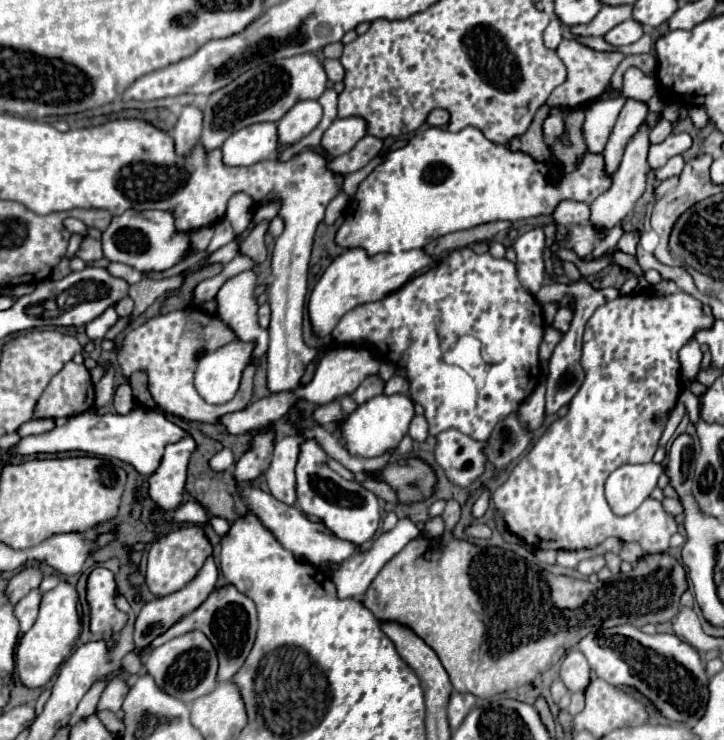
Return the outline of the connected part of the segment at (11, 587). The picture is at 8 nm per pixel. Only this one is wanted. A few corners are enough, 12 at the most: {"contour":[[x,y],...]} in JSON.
{"contour":[[24,567],[8,581],[8,597],[18,603],[42,583],[38,567]]}

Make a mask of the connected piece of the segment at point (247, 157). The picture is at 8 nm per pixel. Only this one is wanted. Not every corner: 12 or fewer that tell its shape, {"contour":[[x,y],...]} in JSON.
{"contour":[[254,123],[222,145],[228,167],[248,167],[278,153],[276,123]]}

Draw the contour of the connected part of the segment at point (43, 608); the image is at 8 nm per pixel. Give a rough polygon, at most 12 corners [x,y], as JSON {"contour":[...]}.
{"contour":[[66,581],[44,593],[16,647],[16,673],[36,689],[54,677],[82,629]]}

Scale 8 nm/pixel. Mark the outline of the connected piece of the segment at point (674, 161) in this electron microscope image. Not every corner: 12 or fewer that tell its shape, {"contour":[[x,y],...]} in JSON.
{"contour":[[672,157],[662,169],[654,171],[656,179],[680,175],[684,159]]}

